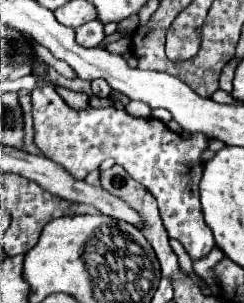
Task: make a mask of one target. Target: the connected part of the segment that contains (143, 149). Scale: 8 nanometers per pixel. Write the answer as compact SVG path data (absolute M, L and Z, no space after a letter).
M52 83L35 89L31 99L35 145L43 155L65 167L67 173L77 179L85 179L101 165L103 159L115 159L117 165L155 195L169 237L181 241L193 259L211 251L215 241L211 229L203 221L197 189L203 173L201 153L207 149L207 135L193 133L189 137L181 137L159 119L133 117L117 107L71 111Z

